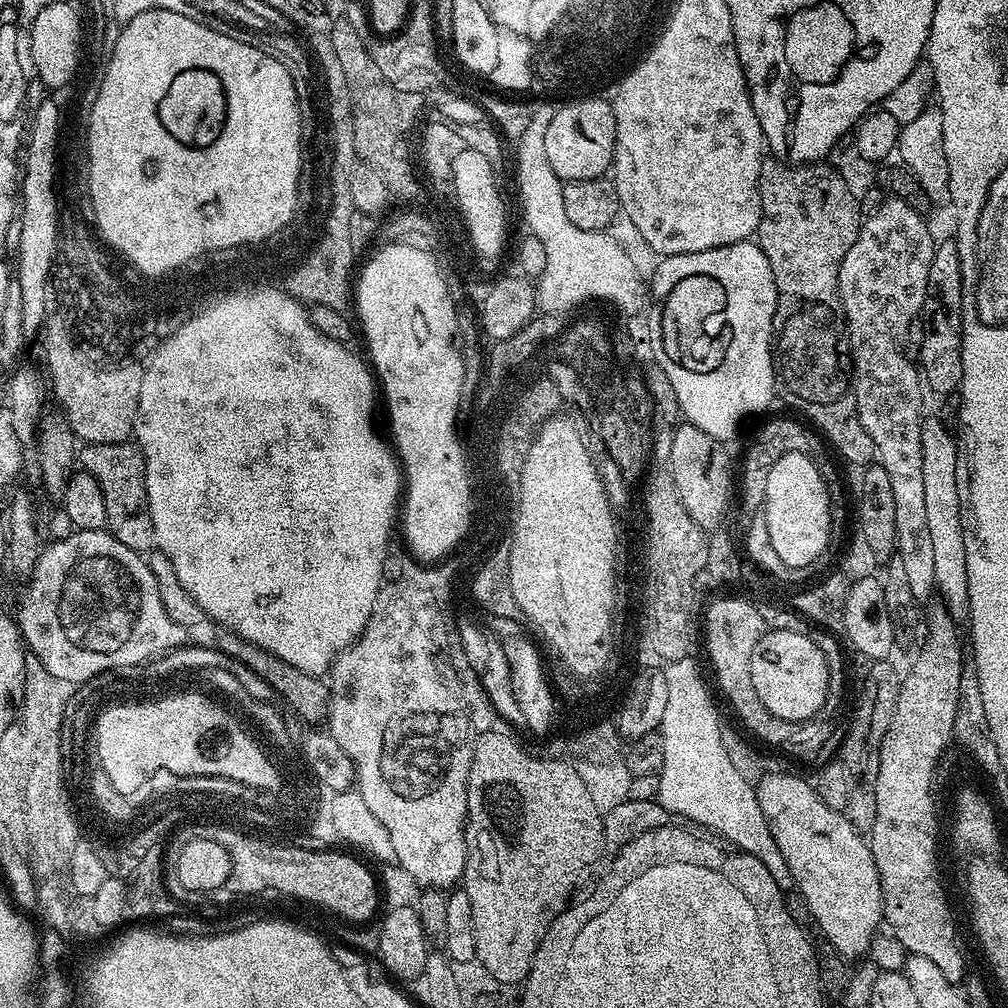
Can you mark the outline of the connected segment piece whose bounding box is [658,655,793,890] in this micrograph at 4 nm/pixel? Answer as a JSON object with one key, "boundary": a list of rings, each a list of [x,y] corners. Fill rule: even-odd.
{"boundary":[[[686,655],[680,659],[676,664],[669,665],[665,670],[666,672],[666,691],[670,694],[666,697],[666,714],[662,714],[662,722],[658,729],[662,742],[664,743],[664,761],[662,762],[662,770],[660,771],[660,791],[658,793],[658,799],[660,805],[663,806],[666,811],[672,813],[673,817],[683,818],[685,820],[693,820],[694,822],[702,822],[703,824],[712,824],[715,830],[721,831],[721,839],[724,842],[732,846],[741,847],[744,851],[749,851],[750,854],[754,854],[754,858],[758,858],[759,862],[762,862],[763,866],[766,866],[770,870],[770,874],[773,876],[773,880],[783,890],[788,890],[793,887],[792,875],[790,874],[790,866],[786,866],[786,858],[782,858],[782,850],[778,850],[778,842],[774,842],[774,834],[770,834],[770,826],[766,822],[766,814],[762,814],[762,806],[758,806],[758,798],[756,797],[756,789],[753,781],[747,780],[741,774],[738,774],[737,770],[734,770],[734,765],[730,762],[731,751],[729,745],[724,744],[724,732],[720,729],[720,712],[716,709],[716,704],[712,701],[712,696],[708,693],[708,688],[704,685],[704,680],[700,677],[700,668],[692,661],[691,655]]]}

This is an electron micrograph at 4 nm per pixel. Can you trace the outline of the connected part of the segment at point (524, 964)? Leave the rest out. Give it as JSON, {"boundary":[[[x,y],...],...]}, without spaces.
{"boundary":[[[484,732],[476,736],[476,744],[472,747],[472,761],[470,762],[470,774],[468,775],[468,819],[464,821],[464,841],[468,847],[466,854],[466,866],[464,867],[464,879],[462,890],[470,898],[470,911],[474,913],[474,942],[476,943],[476,960],[482,967],[489,971],[491,979],[500,984],[523,985],[528,976],[530,966],[534,962],[534,954],[538,950],[537,941],[544,933],[548,922],[555,922],[562,914],[561,904],[571,887],[572,878],[580,867],[588,864],[597,849],[605,842],[604,835],[600,831],[600,824],[596,819],[596,811],[592,806],[584,785],[580,783],[580,777],[572,772],[571,768],[565,768],[560,764],[550,764],[546,758],[531,756],[514,737],[508,732]]]}

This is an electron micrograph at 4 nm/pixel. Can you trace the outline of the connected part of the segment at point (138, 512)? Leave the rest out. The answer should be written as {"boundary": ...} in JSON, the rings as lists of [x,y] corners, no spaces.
{"boundary":[[[85,443],[78,452],[78,464],[102,486],[102,499],[106,502],[106,528],[122,546],[141,554],[153,551],[154,522],[150,518],[150,502],[146,498],[146,470],[144,455],[135,443]]]}

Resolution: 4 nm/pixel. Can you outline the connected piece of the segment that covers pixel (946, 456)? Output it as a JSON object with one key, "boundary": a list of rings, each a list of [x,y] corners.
{"boundary":[[[925,419],[920,430],[922,442],[922,487],[926,493],[926,523],[934,549],[934,574],[939,599],[955,618],[968,616],[968,583],[964,523],[960,521],[960,499],[956,481],[956,440],[939,419]]]}

